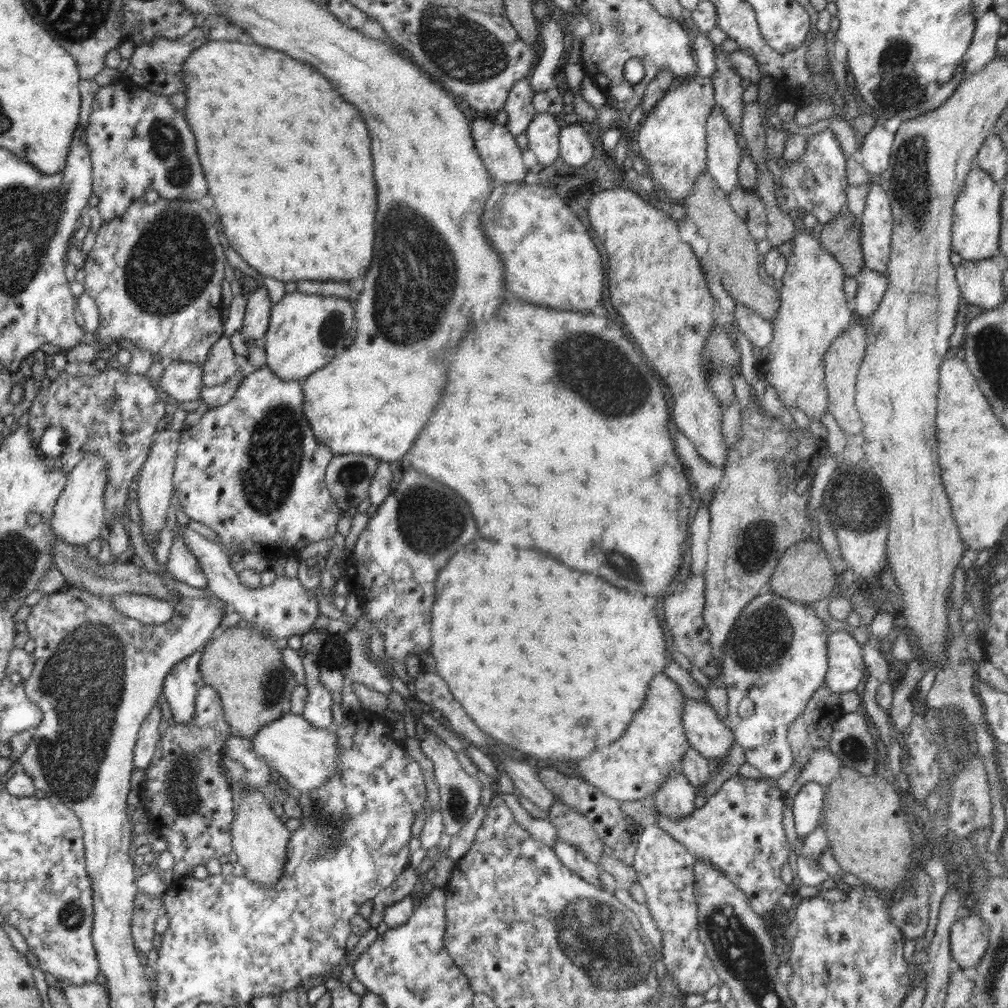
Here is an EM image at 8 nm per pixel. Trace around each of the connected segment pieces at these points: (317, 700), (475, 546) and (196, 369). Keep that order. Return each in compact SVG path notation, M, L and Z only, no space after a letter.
M306 653L303 658L305 686L308 689L307 701L302 716L316 728L329 728L332 724L333 699L319 679L319 653Z
M476 540L472 544L466 544L460 552L452 556L452 560L440 570L436 578L435 601L431 612L430 632L432 633L431 654L436 660L436 672L442 676L442 680L448 684L450 692L460 702L460 706L468 712L468 716L480 726L482 732L492 736L498 742L504 742L512 748L518 748L526 754L532 754L542 760L564 760L567 763L579 761L581 758L590 756L597 748L614 743L628 728L634 713L643 705L646 698L649 682L654 675L663 672L663 668L670 659L670 638L662 628L657 617L653 602L647 599L643 593L636 589L634 592L618 590L616 586L608 584L606 580L584 574L572 568L566 568L562 562L554 560L546 552L528 552L524 550L522 558L512 558L512 566L508 572L512 572L508 578L510 588L504 590L502 572L506 570L506 554L498 556L498 542L490 540Z
M172 362L165 368L162 378L159 379L160 389L170 395L178 404L191 400L199 401L204 365L188 362Z

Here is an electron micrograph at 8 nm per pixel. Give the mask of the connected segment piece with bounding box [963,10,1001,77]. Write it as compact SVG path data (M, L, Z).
M993 10L975 20L975 31L963 56L963 74L967 77L997 56L1001 22Z

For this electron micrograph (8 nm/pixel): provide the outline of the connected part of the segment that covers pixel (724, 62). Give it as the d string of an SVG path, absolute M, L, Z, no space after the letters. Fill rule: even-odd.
M715 47L716 71L710 78L713 84L715 103L722 115L731 124L735 134L740 132L744 103L742 102L741 76L731 67L727 53Z

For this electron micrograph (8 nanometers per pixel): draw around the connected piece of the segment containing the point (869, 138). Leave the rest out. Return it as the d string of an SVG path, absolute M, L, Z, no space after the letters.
M881 122L874 125L863 137L858 159L869 174L879 175L888 170L894 139L895 134L886 131Z

